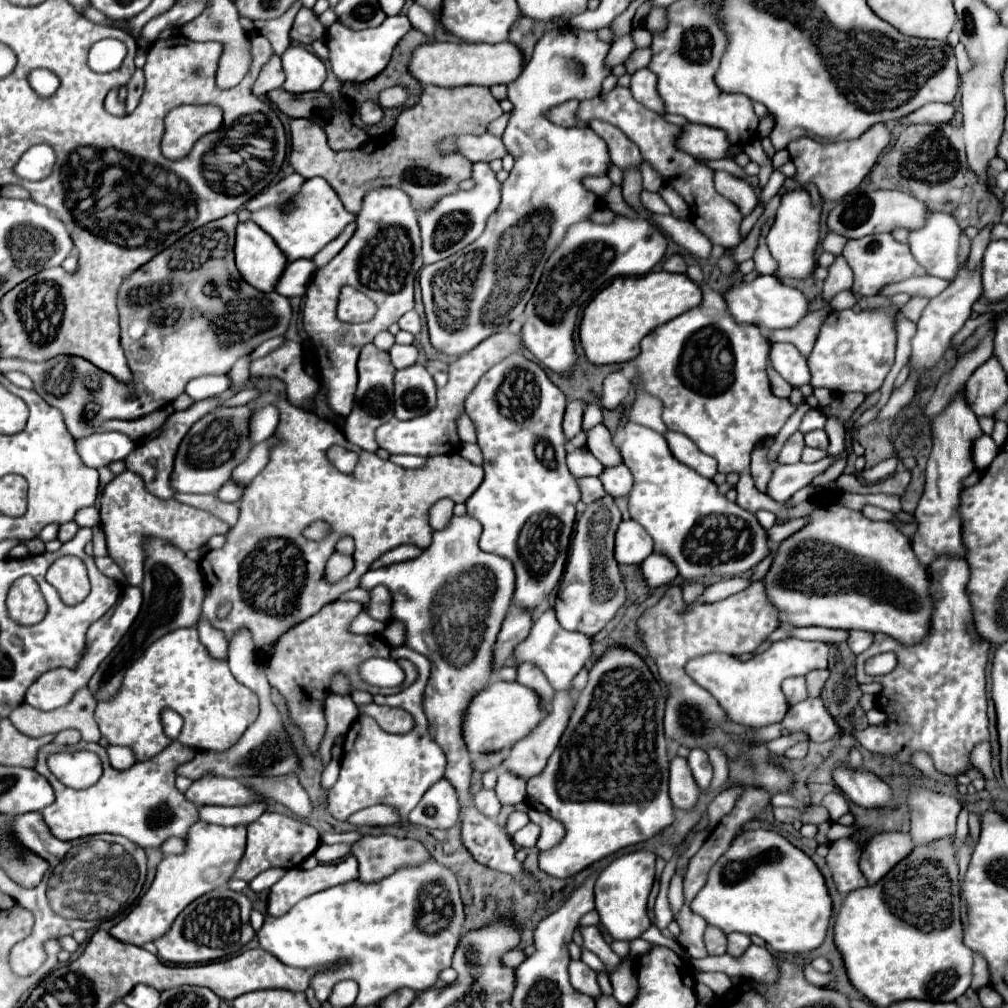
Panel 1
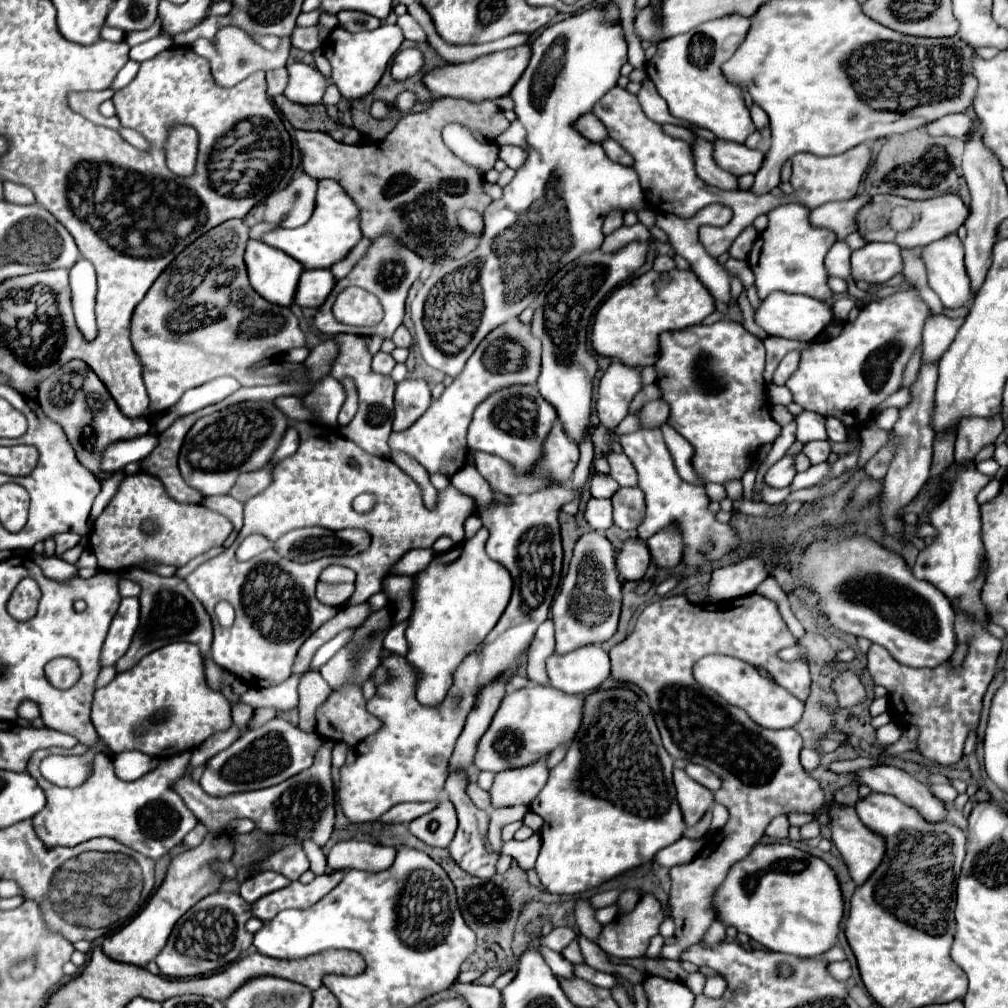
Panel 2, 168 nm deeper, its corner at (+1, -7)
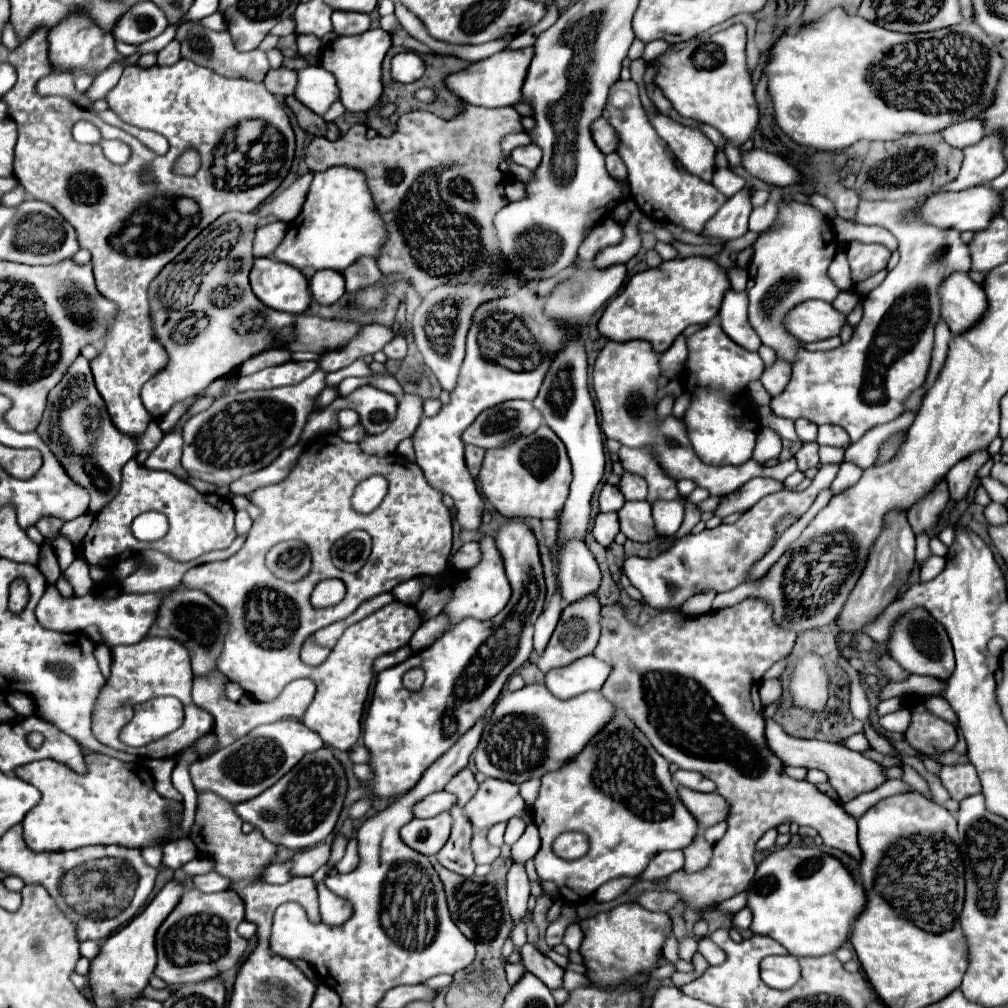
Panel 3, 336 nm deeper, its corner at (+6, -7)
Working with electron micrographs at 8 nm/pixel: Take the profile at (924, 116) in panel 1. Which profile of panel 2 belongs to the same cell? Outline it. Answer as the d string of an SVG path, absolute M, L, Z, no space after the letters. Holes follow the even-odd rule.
M948 114L926 126L930 136L952 136L952 138L968 138L974 130L974 122L966 114Z

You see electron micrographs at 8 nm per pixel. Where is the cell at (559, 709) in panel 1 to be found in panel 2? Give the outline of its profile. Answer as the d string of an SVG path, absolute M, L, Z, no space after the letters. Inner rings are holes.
M546 756L540 764L532 764L532 768L516 768L512 772L498 772L494 778L492 788L488 790L492 808L506 808L506 806L530 806L530 802L540 792L542 784L548 778L546 770Z

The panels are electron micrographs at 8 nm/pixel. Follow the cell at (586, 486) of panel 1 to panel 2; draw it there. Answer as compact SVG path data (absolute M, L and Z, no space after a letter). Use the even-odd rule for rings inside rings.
M590 498L588 504L586 504L586 520L596 532L606 532L614 524L614 520L612 520L612 502Z

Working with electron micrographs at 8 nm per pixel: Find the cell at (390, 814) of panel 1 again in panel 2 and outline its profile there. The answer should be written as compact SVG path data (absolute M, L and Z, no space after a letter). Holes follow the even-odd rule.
M404 802L396 804L392 810L388 810L380 820L382 822L412 822L414 818L420 818L436 808L438 802Z

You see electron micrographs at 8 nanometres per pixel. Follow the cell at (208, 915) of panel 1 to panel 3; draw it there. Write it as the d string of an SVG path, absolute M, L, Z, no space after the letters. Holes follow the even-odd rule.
M197 888L187 890L157 932L159 962L155 966L155 976L167 984L189 984L213 978L237 966L247 950L247 940L237 934L237 926L243 920L245 906L237 892L223 890L205 894Z

